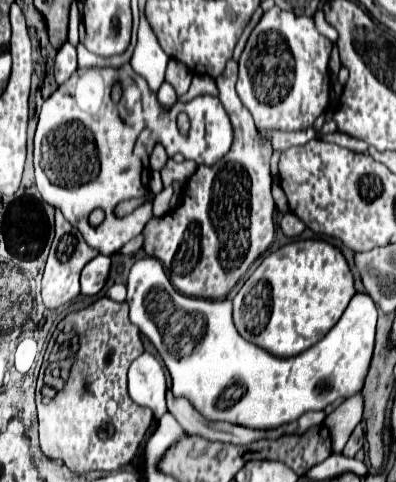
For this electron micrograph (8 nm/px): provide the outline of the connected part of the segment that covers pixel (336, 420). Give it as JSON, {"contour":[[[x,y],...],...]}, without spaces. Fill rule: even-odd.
{"contour":[[[359,394],[359,396],[353,396],[351,400],[341,402],[323,420],[323,426],[327,426],[327,430],[335,436],[335,452],[337,454],[343,450],[353,428],[361,422],[361,414],[363,414],[363,396]]]}

